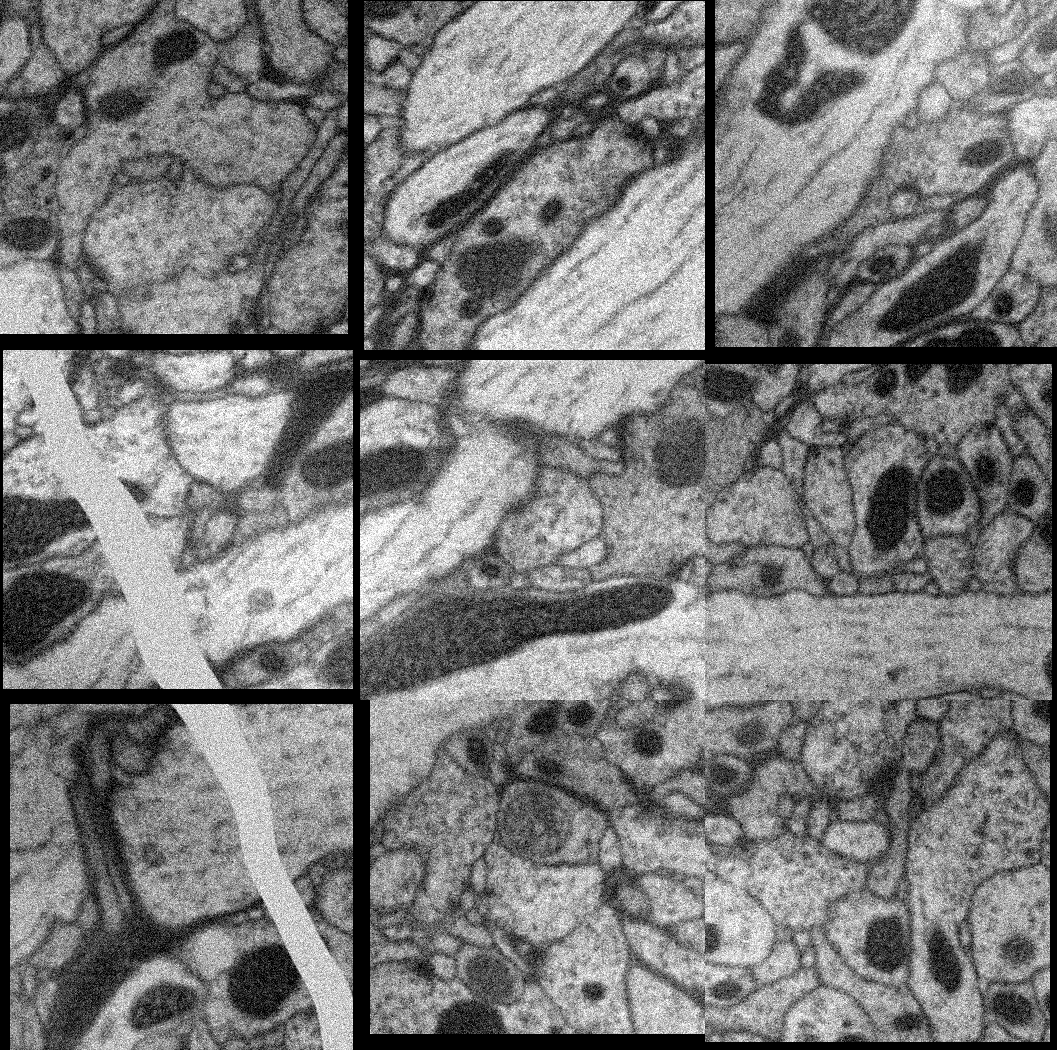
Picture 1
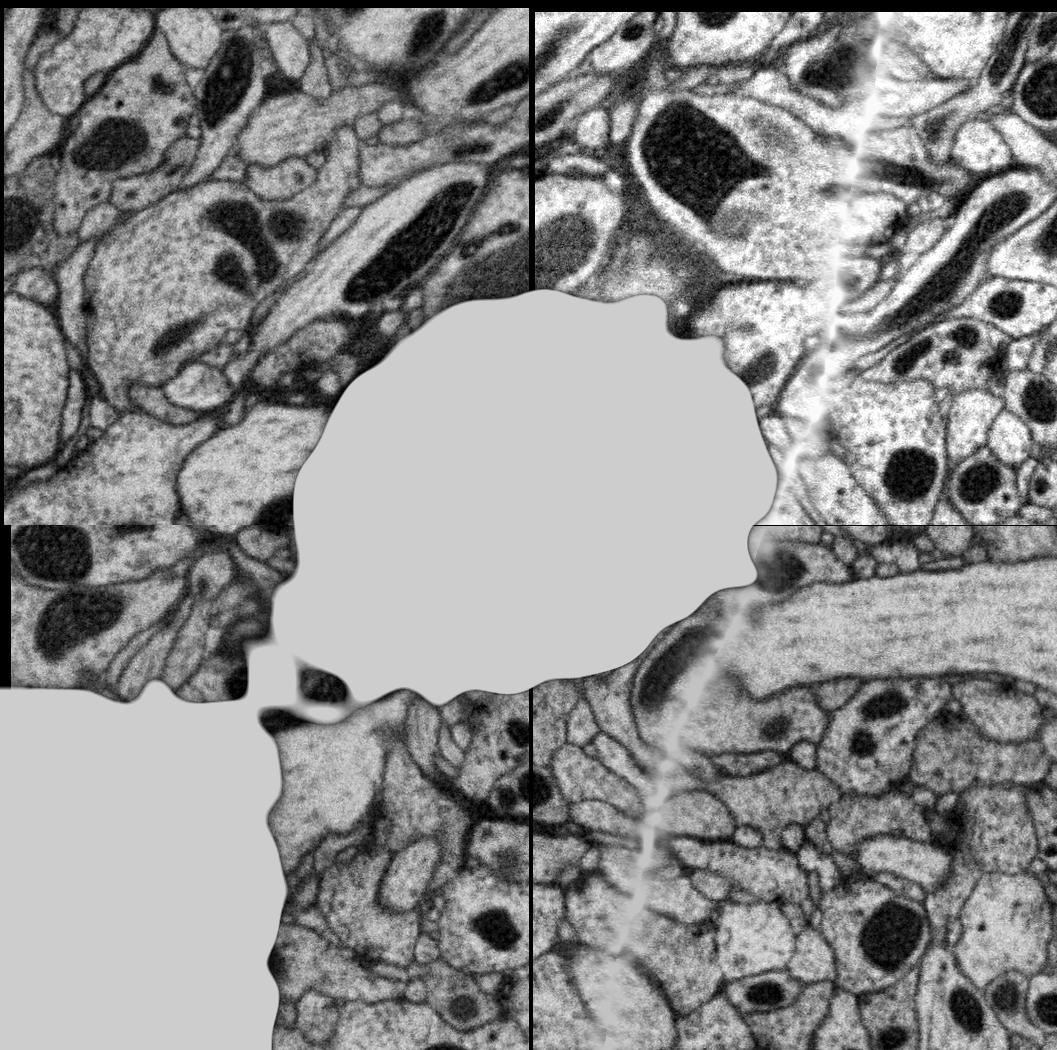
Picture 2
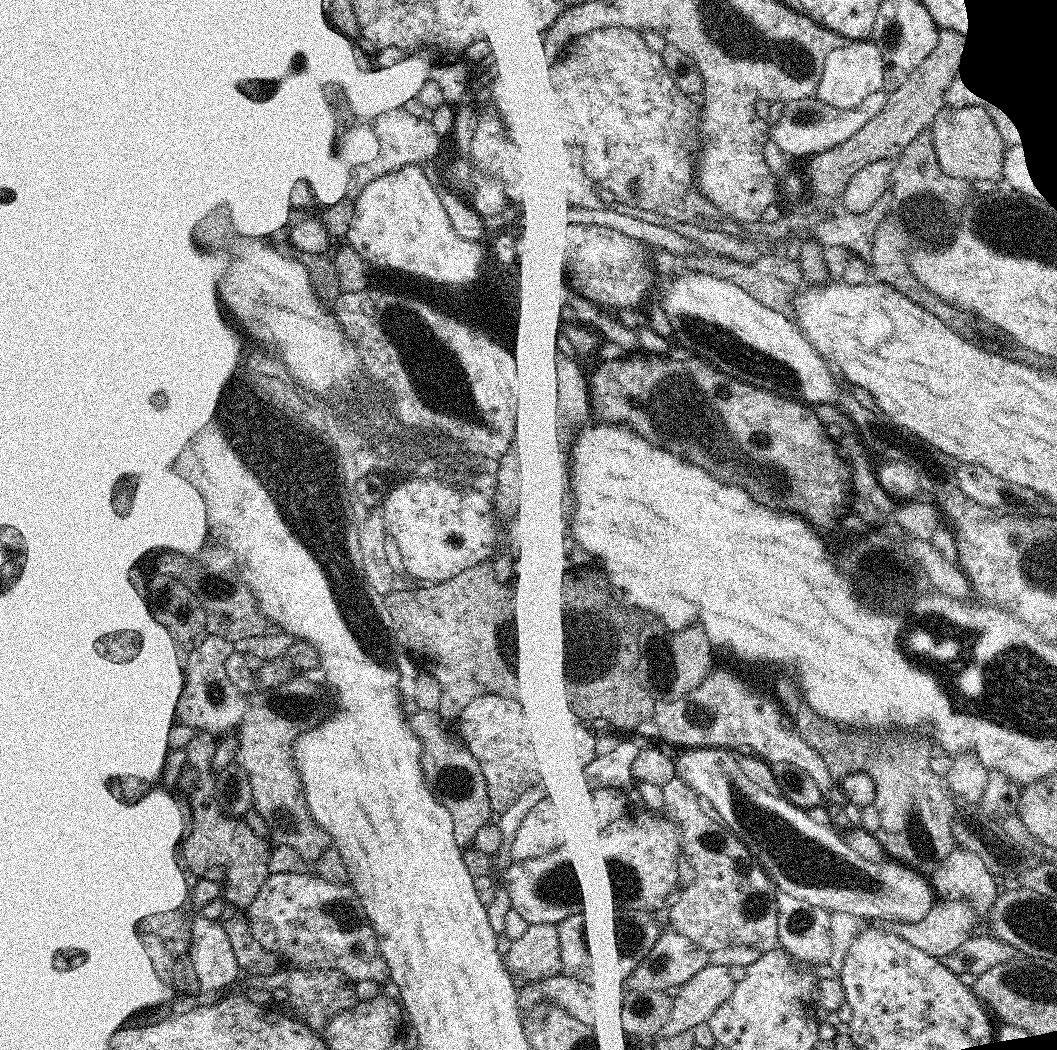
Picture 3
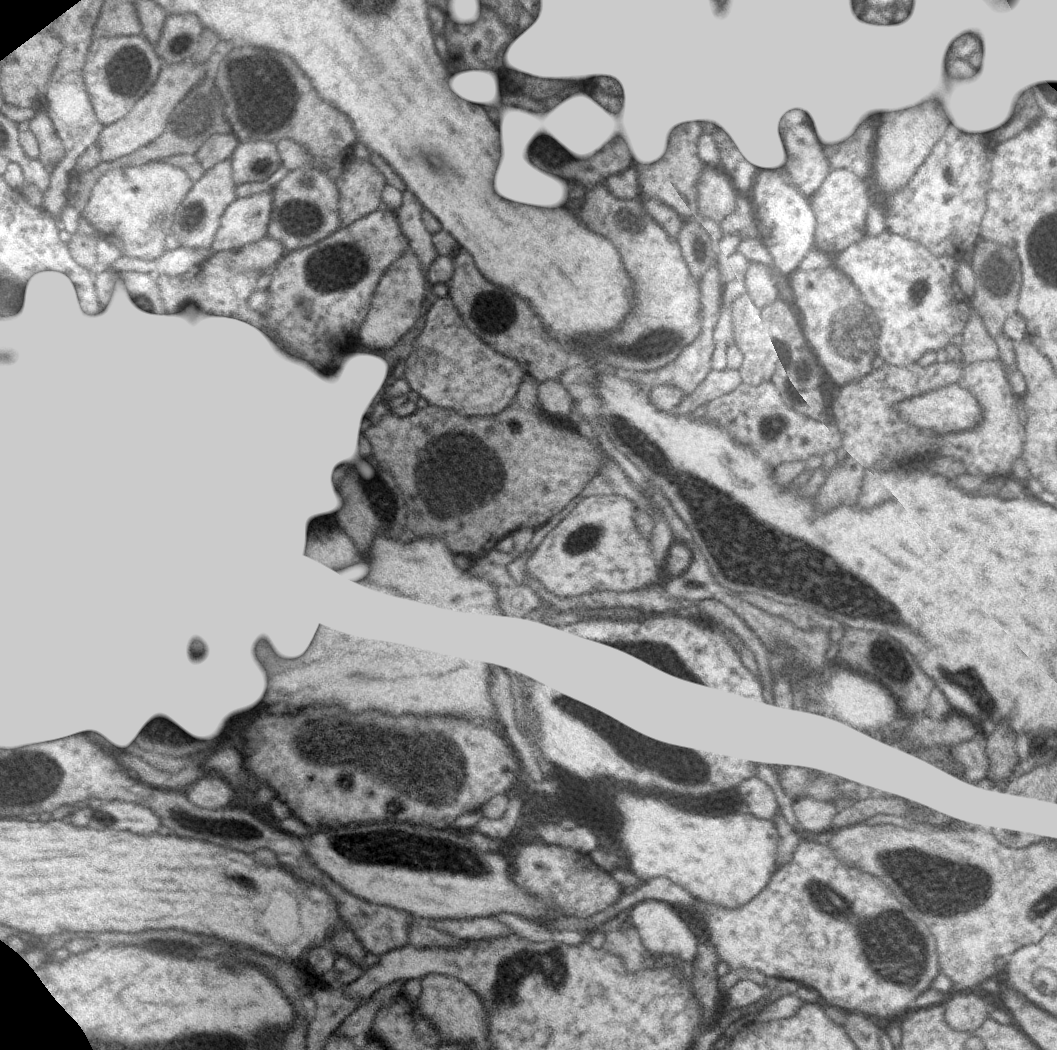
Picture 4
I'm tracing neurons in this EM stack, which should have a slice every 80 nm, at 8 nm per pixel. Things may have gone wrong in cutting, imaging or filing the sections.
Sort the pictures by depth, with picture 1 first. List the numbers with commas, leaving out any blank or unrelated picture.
1, 3, 4, 2

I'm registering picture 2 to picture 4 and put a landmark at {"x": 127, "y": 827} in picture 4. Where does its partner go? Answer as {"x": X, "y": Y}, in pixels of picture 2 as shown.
{"x": 615, "y": 35}

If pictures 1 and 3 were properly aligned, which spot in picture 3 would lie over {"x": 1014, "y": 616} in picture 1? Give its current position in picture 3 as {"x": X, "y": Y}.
{"x": 496, "y": 1033}

